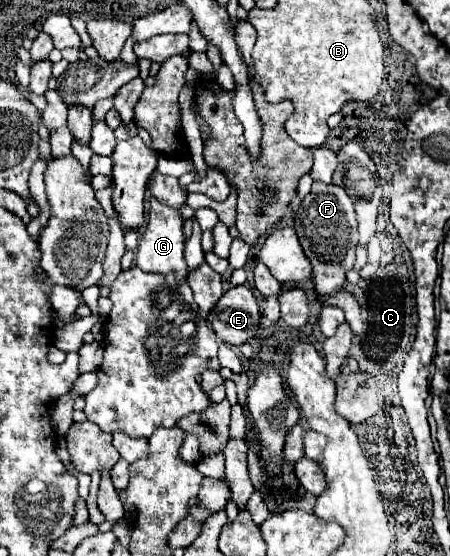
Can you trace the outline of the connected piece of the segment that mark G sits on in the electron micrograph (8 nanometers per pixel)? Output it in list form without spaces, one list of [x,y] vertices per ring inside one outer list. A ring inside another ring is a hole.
[[[150,198],[150,212],[148,212],[146,232],[140,238],[138,254],[136,254],[138,268],[144,270],[144,272],[160,272],[160,274],[176,272],[178,280],[182,280],[188,272],[188,266],[184,262],[184,242],[186,242],[186,236],[182,232],[180,210],[166,206],[162,202],[158,202],[156,198]]]

